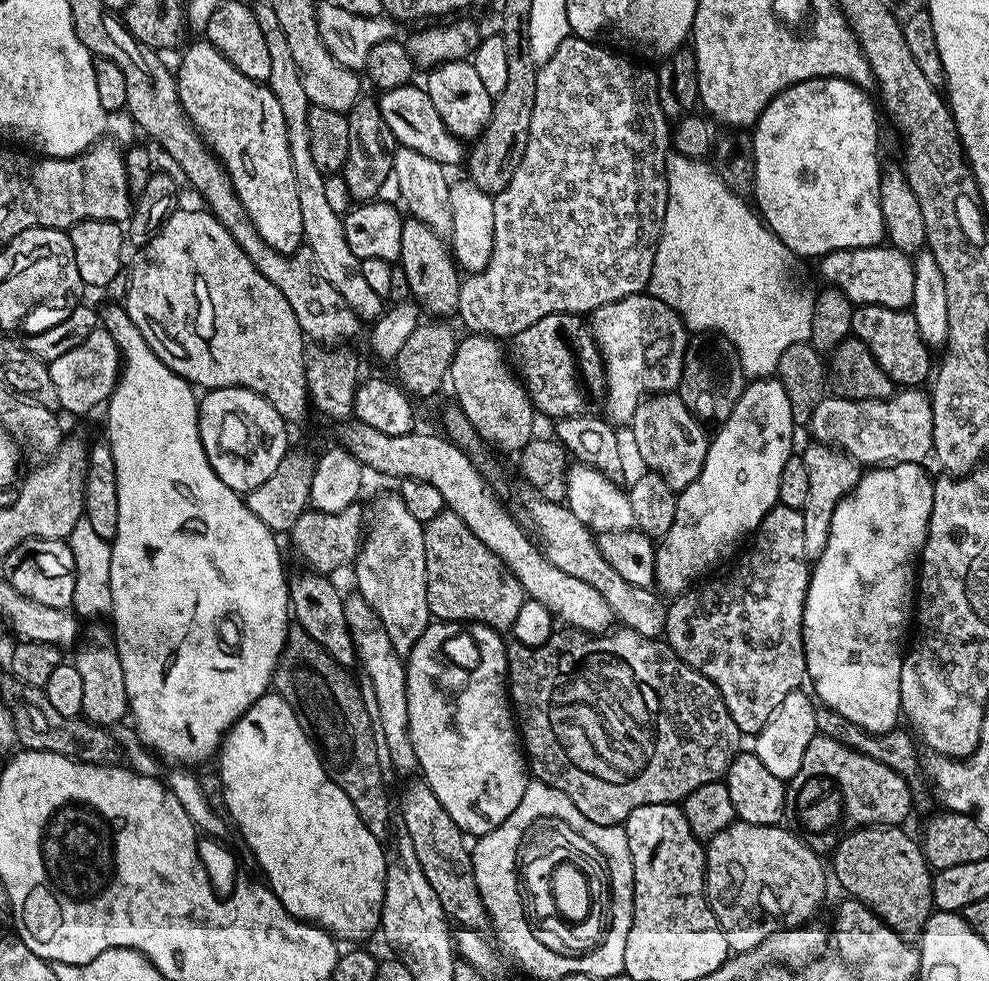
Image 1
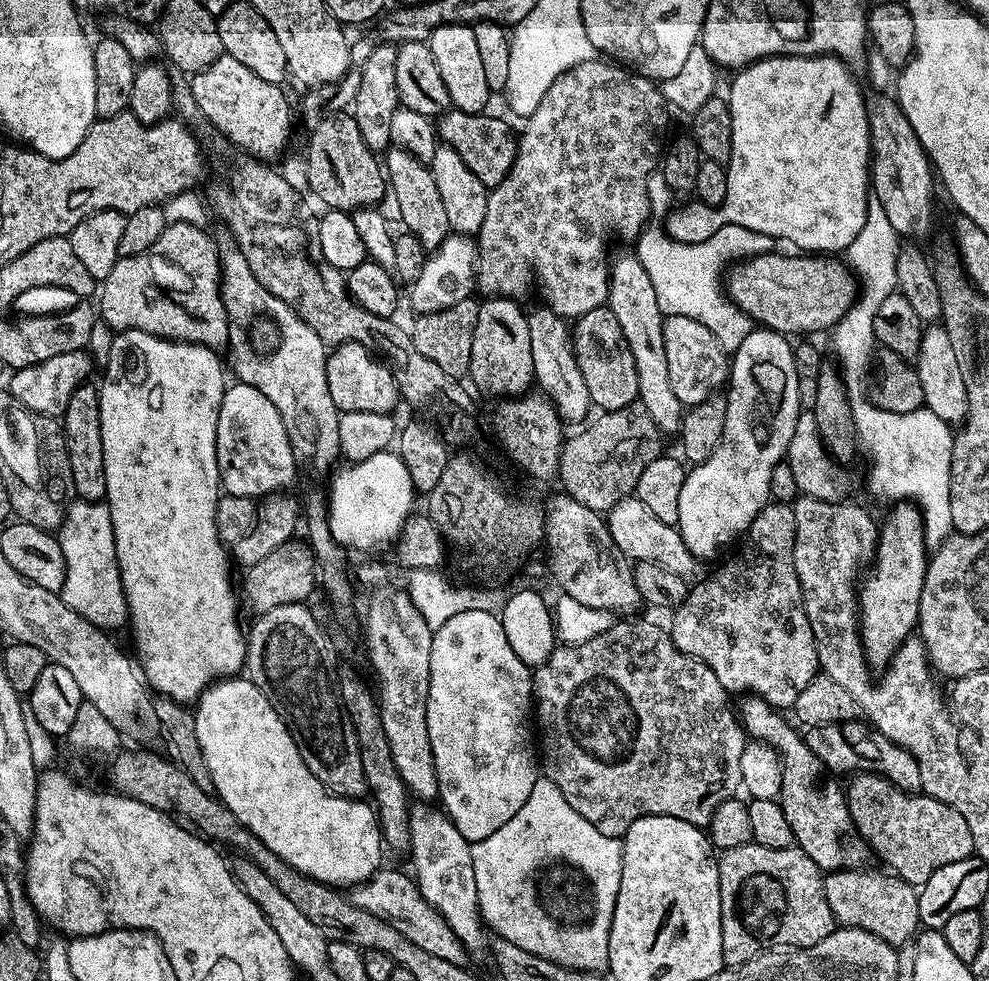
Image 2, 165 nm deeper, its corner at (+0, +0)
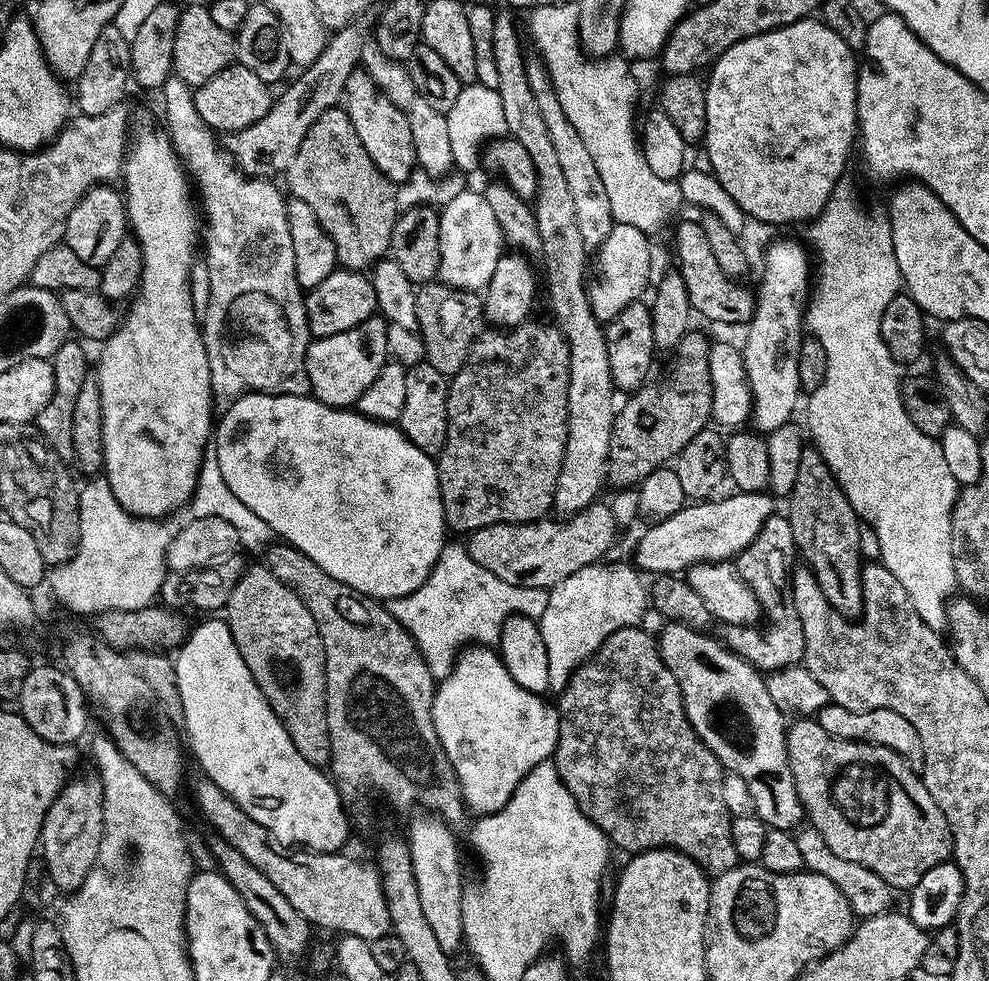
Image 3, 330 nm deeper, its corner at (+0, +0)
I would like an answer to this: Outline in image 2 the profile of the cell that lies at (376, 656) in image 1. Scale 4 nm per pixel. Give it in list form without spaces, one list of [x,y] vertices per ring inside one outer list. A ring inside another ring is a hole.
[[[416,802],[408,809],[408,825],[410,826],[410,857],[412,856],[412,864],[416,867],[414,871],[414,879],[416,887],[426,898],[426,902],[433,904],[442,914],[442,918],[450,926],[450,930],[454,930],[456,937],[464,943],[465,953],[485,951],[486,936],[484,940],[484,932],[486,933],[486,925],[481,917],[478,890],[475,889],[474,882],[474,858],[472,857],[472,844],[466,838],[462,838],[462,834],[458,834],[458,826],[448,817],[447,812],[439,807],[433,806],[428,802]]]

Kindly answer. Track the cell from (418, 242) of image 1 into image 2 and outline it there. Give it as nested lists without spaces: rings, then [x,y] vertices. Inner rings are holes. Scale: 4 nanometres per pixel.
[[[395,146],[389,147],[382,156],[382,171],[390,185],[390,192],[396,199],[400,211],[399,223],[426,250],[435,248],[450,234],[441,195],[438,194],[437,183],[429,165],[420,161],[414,154]]]

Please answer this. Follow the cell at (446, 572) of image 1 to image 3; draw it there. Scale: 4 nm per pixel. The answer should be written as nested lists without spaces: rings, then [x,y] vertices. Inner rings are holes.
[[[529,318],[517,328],[481,331],[468,355],[468,361],[451,377],[448,385],[448,433],[436,460],[436,473],[440,483],[440,501],[444,507],[444,522],[449,529],[475,530],[491,524],[530,524],[545,519],[553,511],[555,490],[562,470],[563,454],[567,442],[567,390],[570,385],[570,346],[552,322],[543,324],[537,318]]]

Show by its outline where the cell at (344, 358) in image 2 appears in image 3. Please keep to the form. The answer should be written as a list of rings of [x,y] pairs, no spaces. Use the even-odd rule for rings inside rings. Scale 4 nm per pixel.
[[[379,315],[342,334],[317,336],[309,343],[304,359],[311,395],[331,408],[351,409],[366,394],[366,390],[378,378],[378,374],[389,363],[387,330],[389,325]]]

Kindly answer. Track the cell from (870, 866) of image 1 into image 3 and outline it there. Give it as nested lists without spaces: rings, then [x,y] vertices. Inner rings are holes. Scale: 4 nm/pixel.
[[[668,622],[663,626],[665,628],[658,632],[660,657],[664,659],[678,682],[688,720],[700,741],[720,760],[725,773],[740,775],[748,781],[750,796],[754,798],[756,806],[754,814],[762,818],[762,822],[767,824],[769,829],[799,829],[805,823],[806,811],[788,761],[785,717],[774,706],[770,690],[766,690],[764,685],[765,677],[753,664],[749,664],[737,652],[733,652],[727,644],[717,637],[716,641],[714,637],[707,636],[707,631],[675,622]]]

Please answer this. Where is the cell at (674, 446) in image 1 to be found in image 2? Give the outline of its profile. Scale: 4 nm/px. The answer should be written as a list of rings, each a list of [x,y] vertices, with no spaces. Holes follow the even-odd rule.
[[[629,254],[611,261],[608,274],[607,308],[618,318],[622,334],[634,358],[634,370],[638,372],[638,403],[650,414],[652,421],[660,427],[661,433],[679,433],[682,423],[682,405],[674,389],[670,387],[670,372],[666,370],[666,348],[664,346],[664,321],[666,319],[658,306],[650,276],[642,266],[639,256]]]

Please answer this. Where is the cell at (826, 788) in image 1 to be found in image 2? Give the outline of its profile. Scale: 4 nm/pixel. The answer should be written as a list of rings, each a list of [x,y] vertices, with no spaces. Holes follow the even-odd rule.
[[[863,719],[844,720],[841,724],[823,724],[821,728],[809,728],[806,739],[810,750],[814,750],[814,754],[824,763],[829,773],[874,772],[887,776],[890,783],[904,792],[921,791],[922,774],[918,774],[918,762],[914,754],[910,754],[910,750],[906,750],[901,744],[892,742]]]

